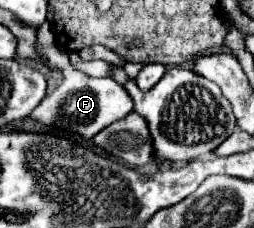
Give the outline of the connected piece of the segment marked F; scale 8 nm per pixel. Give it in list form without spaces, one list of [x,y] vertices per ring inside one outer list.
[[[45,22],[38,29],[36,49],[42,56],[58,65],[63,74],[62,84],[50,96],[46,96],[42,100],[42,104],[38,104],[38,108],[34,108],[34,112],[30,114],[34,120],[42,122],[44,128],[56,126],[56,128],[76,132],[84,138],[92,138],[102,128],[114,124],[116,120],[122,120],[126,114],[130,114],[134,110],[130,94],[126,92],[124,86],[114,82],[112,78],[92,78],[92,76],[72,68],[66,58],[68,57],[67,50],[57,45],[56,35],[49,22]]]

